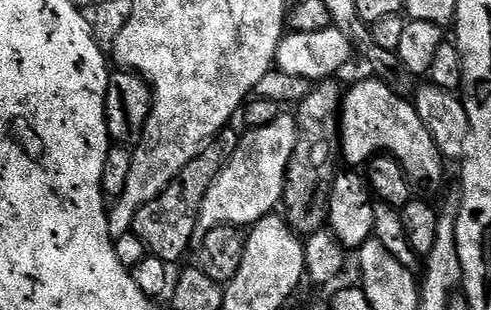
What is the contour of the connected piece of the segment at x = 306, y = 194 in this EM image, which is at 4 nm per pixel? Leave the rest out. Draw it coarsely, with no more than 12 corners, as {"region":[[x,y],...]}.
{"region":[[314,84],[280,208],[302,239],[326,228],[343,85]]}

